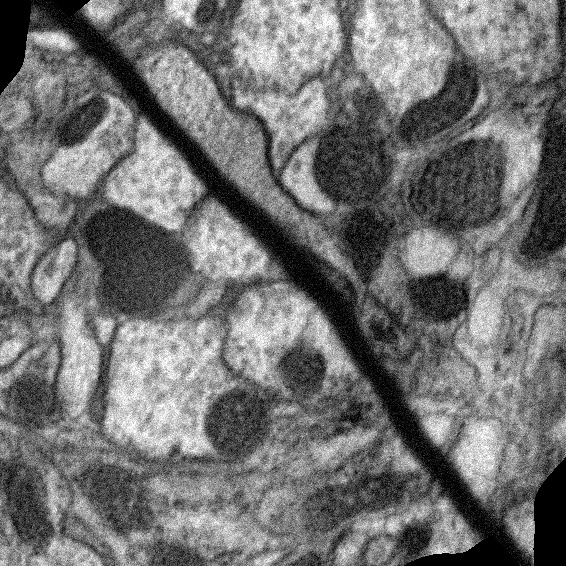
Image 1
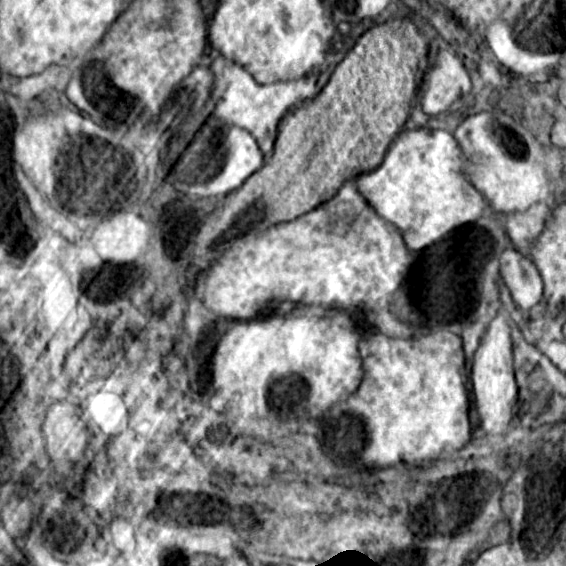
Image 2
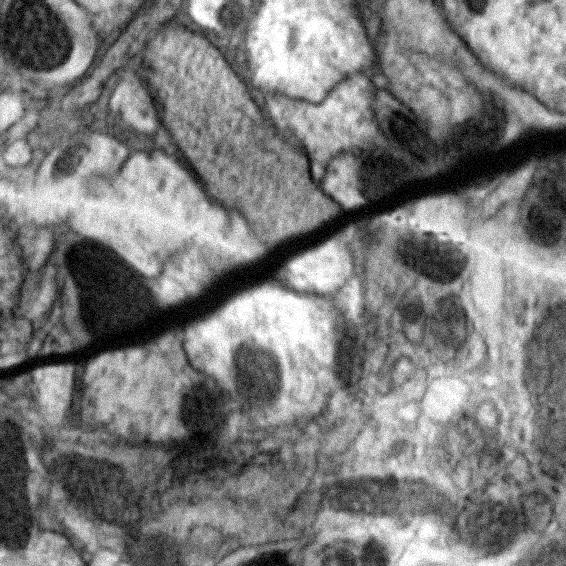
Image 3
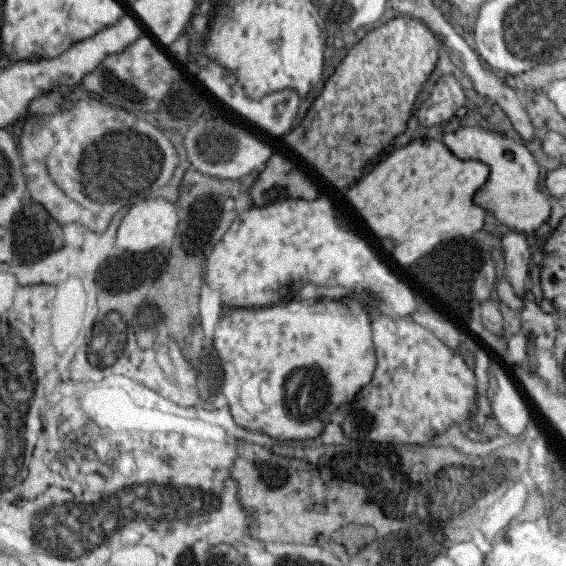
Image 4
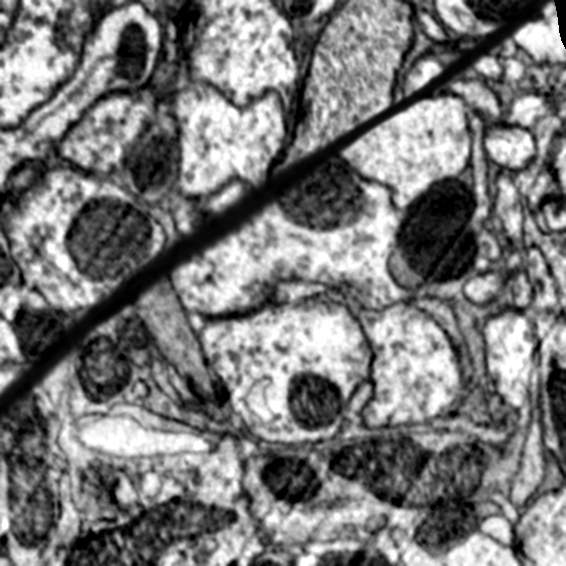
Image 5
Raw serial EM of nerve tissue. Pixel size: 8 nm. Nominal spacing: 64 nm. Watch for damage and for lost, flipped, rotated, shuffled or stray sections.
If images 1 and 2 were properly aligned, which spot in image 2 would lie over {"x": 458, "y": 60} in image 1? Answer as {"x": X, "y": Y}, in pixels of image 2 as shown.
{"x": 98, "y": 52}

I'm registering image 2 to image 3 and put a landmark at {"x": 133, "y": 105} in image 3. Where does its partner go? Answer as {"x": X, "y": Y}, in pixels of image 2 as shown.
{"x": 448, "y": 88}

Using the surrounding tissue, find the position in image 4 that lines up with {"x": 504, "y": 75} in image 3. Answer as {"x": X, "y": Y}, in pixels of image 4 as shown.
{"x": 93, "y": 33}

